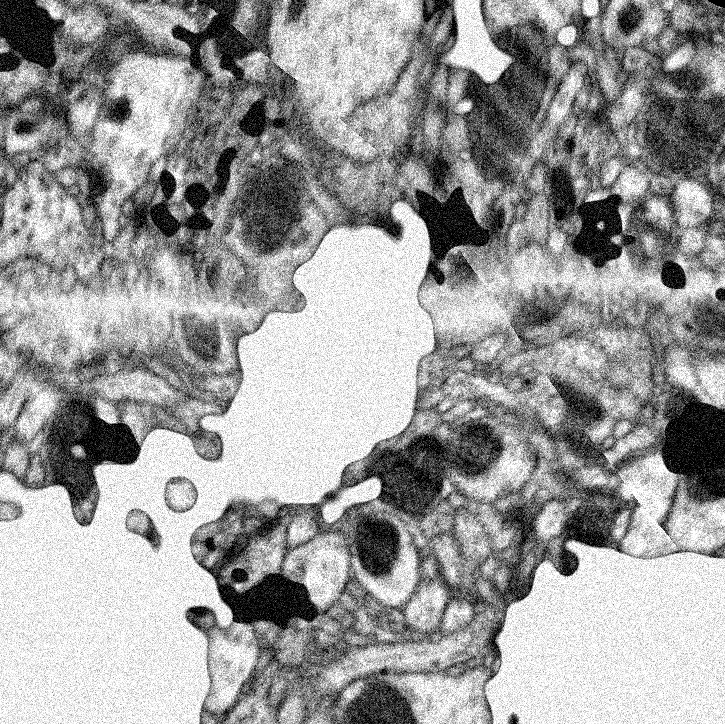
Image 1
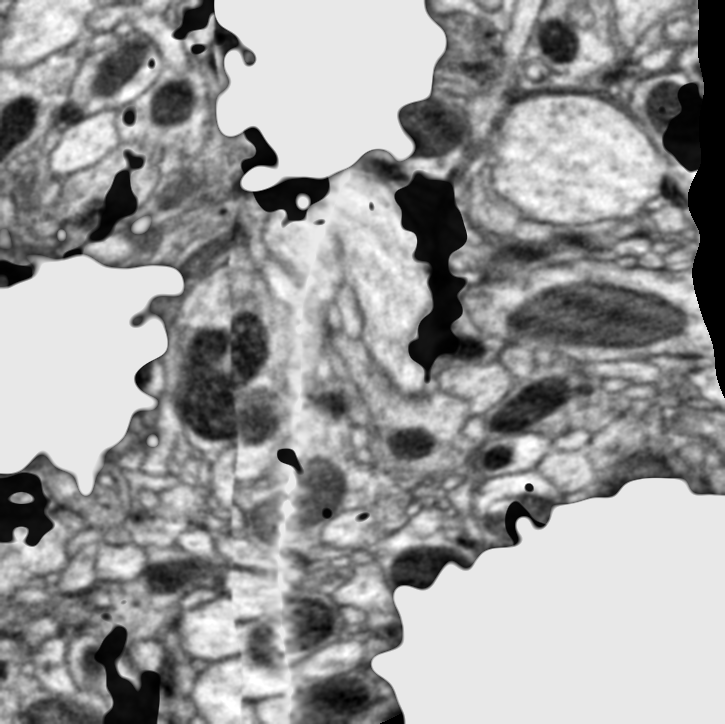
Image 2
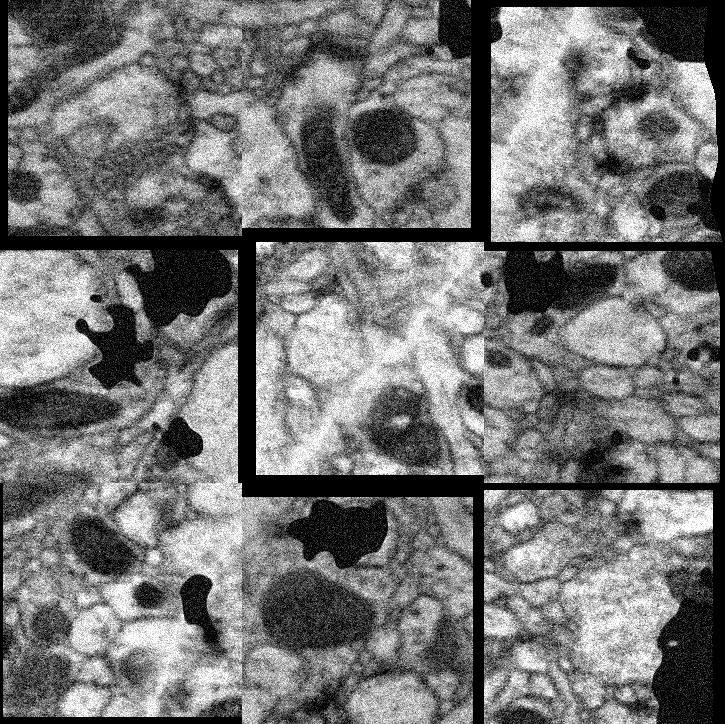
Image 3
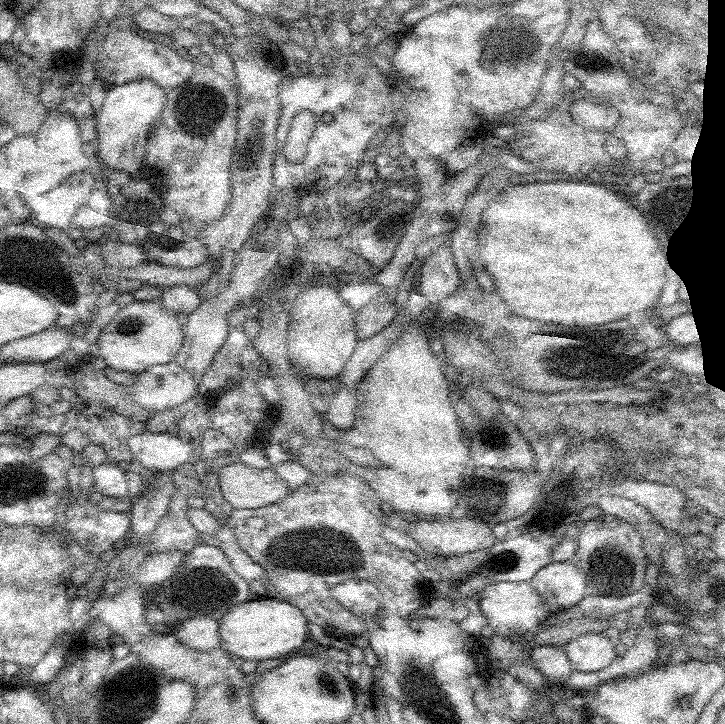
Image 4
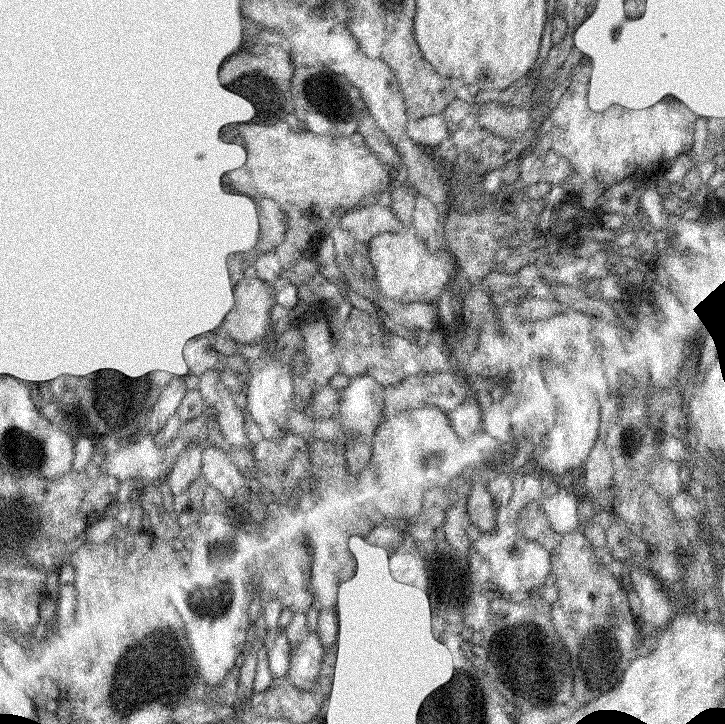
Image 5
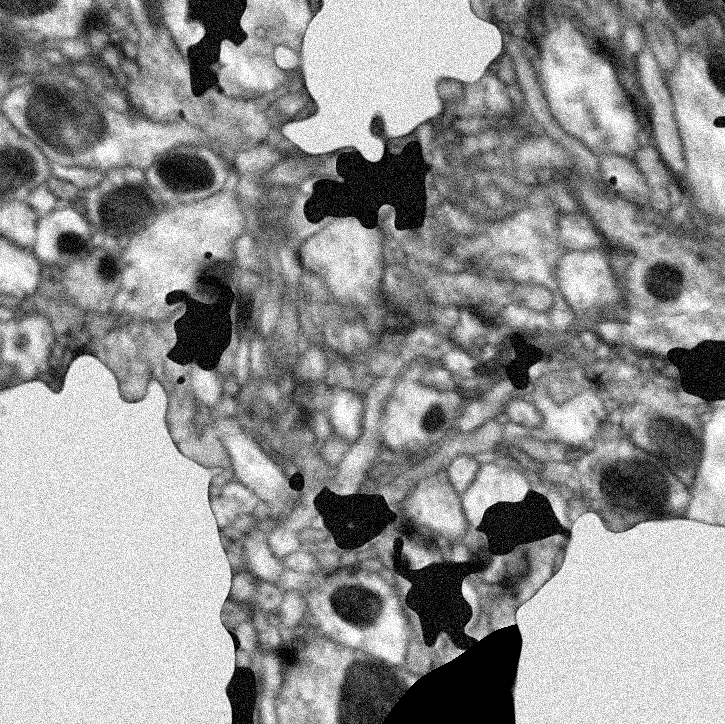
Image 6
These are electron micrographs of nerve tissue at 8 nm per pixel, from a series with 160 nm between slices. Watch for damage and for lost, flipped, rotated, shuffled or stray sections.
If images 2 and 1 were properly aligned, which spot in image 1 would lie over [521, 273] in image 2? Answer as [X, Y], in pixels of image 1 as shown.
[445, 127]

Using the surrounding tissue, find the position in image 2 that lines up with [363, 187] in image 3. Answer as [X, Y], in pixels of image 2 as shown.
[202, 142]

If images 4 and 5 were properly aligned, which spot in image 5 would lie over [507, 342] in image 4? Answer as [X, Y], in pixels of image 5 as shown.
[405, 93]

